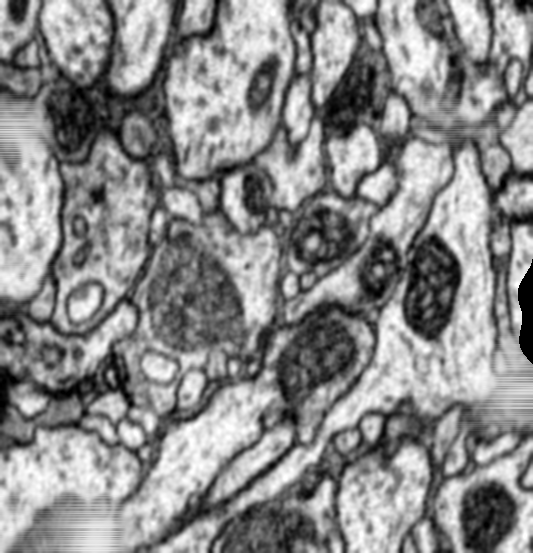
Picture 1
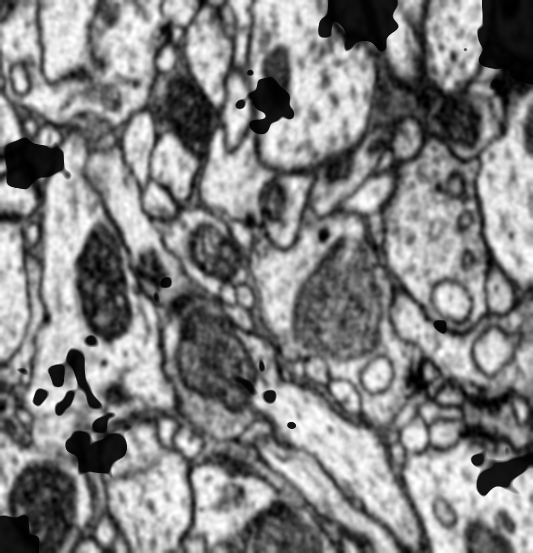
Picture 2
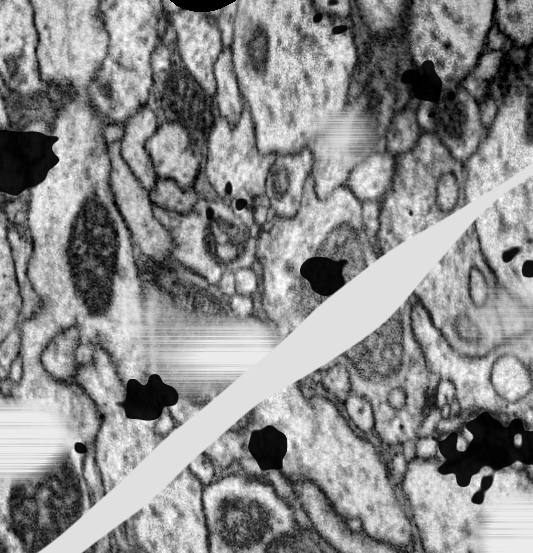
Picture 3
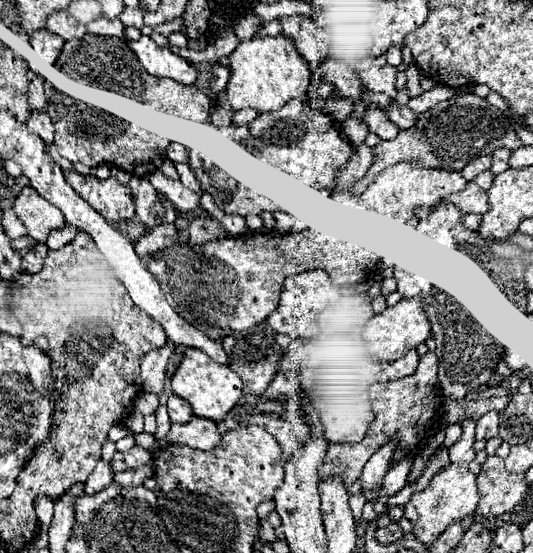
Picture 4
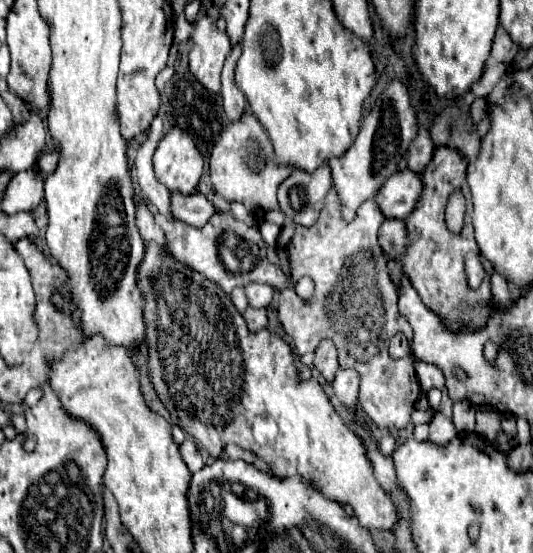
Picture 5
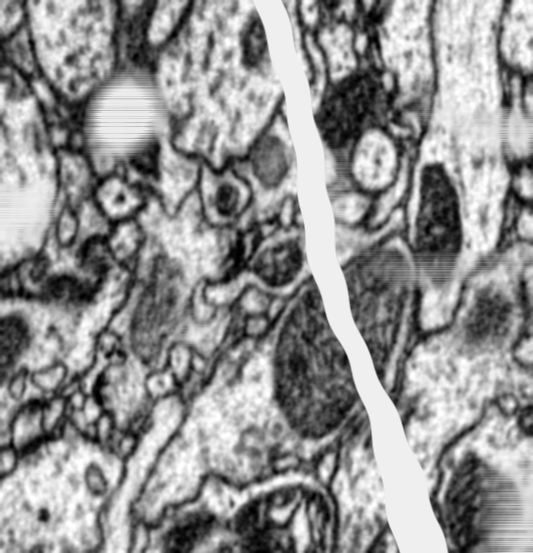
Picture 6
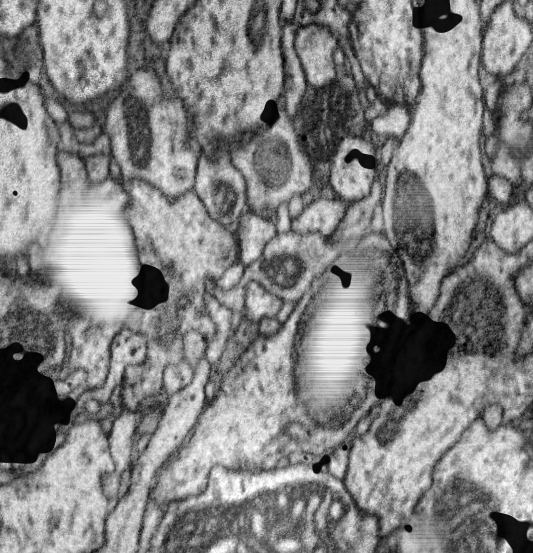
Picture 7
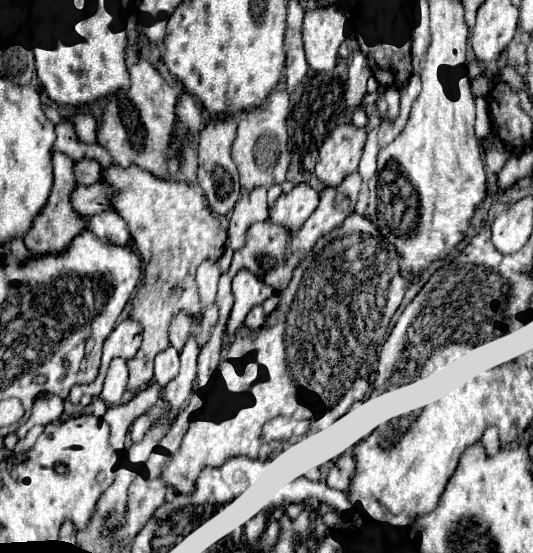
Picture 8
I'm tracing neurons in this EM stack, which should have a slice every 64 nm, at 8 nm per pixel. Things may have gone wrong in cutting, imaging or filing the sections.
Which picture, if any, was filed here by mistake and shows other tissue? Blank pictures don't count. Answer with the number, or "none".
4

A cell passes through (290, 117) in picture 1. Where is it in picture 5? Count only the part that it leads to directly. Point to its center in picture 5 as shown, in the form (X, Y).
(235, 103)

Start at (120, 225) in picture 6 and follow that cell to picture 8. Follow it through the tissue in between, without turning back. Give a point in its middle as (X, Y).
(107, 225)

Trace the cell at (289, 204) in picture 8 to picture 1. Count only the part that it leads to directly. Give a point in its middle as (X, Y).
(379, 186)

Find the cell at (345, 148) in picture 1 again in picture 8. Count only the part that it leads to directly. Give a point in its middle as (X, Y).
(338, 156)

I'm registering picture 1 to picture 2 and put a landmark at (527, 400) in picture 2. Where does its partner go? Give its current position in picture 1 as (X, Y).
(11, 399)

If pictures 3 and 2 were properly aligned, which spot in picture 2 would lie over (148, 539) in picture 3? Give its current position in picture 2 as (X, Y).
(131, 513)

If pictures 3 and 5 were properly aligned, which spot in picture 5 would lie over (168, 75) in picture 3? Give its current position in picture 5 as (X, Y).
(171, 79)

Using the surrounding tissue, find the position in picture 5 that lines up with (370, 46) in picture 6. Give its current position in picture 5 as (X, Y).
(181, 53)

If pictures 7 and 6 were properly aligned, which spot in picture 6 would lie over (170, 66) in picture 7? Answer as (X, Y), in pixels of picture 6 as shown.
(163, 73)

